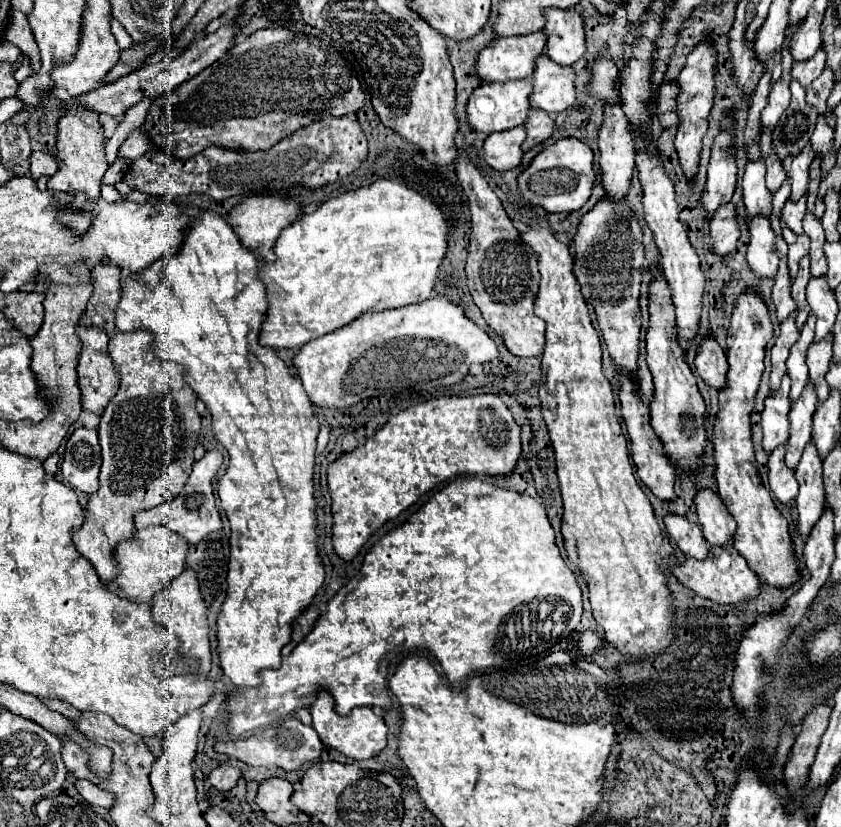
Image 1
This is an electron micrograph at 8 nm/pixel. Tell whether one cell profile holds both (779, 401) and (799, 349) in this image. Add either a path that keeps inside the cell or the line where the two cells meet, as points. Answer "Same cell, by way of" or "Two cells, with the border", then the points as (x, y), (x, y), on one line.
Two cells, with the border (786, 374), (789, 374), (789, 377), (791, 378), (790, 400), (792, 402)

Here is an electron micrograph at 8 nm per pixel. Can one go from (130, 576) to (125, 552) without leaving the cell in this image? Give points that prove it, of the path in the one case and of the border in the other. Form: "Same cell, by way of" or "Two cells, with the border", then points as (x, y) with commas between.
Same cell, by way of (130, 564)

